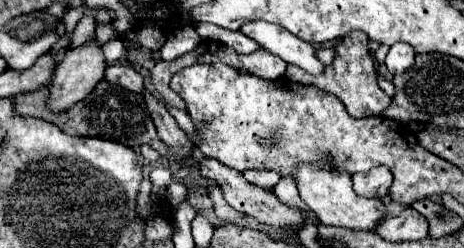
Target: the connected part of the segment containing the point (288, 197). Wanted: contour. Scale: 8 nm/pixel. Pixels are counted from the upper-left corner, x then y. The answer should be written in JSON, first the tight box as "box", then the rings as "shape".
{"box":[273,177,315,219],"shape":[[[281,177],[281,181],[273,187],[273,193],[283,201],[283,203],[287,203],[289,207],[295,207],[295,209],[299,209],[303,215],[305,215],[305,219],[313,219],[315,215],[303,205],[303,201],[299,199],[299,191],[297,191],[297,185],[295,185],[295,181],[291,179],[291,177]]]}

